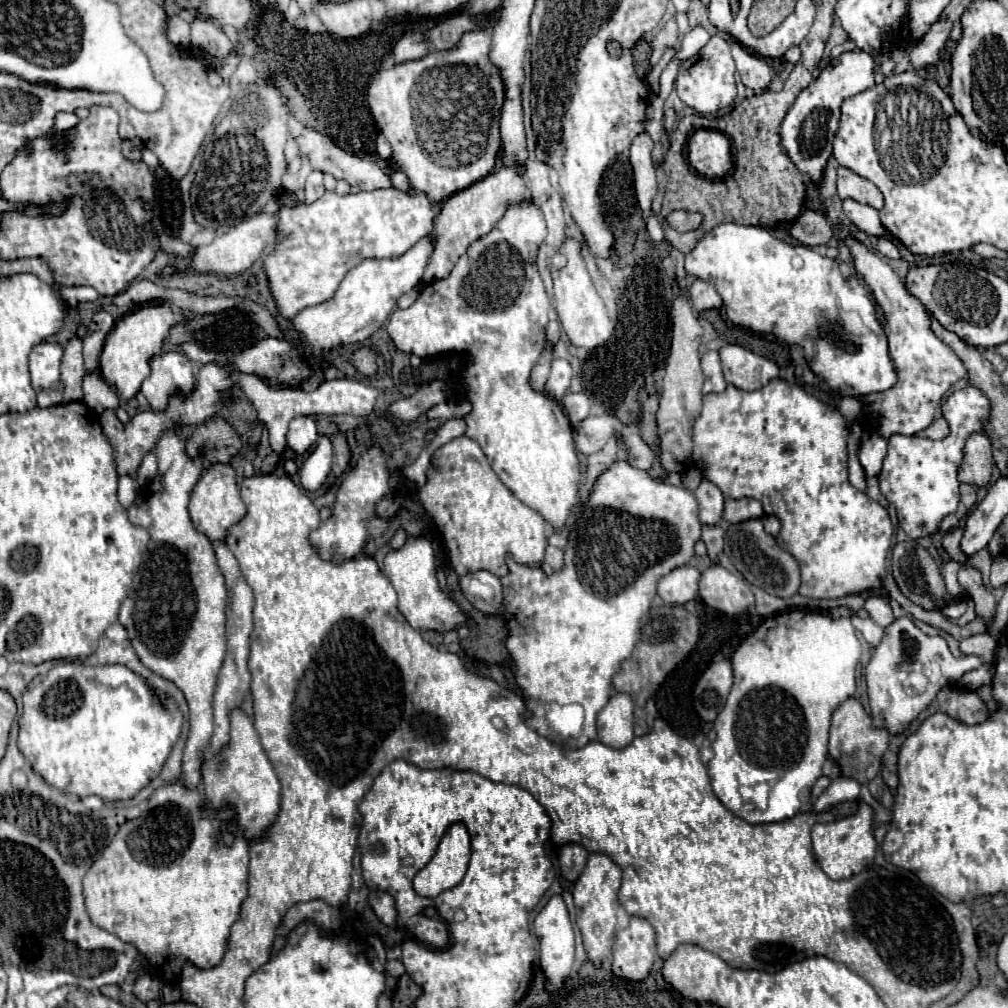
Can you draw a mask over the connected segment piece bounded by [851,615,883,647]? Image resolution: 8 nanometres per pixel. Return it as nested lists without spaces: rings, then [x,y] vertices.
[[[851,615],[851,623],[853,627],[857,627],[857,631],[861,631],[861,635],[865,637],[865,641],[875,647],[877,641],[881,641],[881,633],[883,633],[883,627],[879,627],[875,621],[871,619],[861,619],[859,615]]]

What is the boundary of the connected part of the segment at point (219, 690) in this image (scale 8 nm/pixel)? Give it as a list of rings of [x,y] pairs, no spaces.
[[[213,541],[213,549],[217,555],[217,563],[219,569],[225,577],[225,587],[227,587],[227,599],[229,599],[229,611],[227,611],[227,653],[225,653],[225,661],[223,667],[219,671],[217,677],[217,687],[215,687],[215,695],[213,695],[213,717],[215,717],[215,729],[213,729],[213,737],[211,737],[211,751],[215,753],[217,749],[221,749],[227,741],[229,741],[229,717],[227,713],[235,707],[243,705],[243,697],[245,693],[249,693],[249,683],[251,683],[251,675],[247,669],[247,657],[249,657],[249,635],[253,631],[253,593],[239,569],[237,559],[233,557],[233,553],[227,549],[227,545],[223,541]]]

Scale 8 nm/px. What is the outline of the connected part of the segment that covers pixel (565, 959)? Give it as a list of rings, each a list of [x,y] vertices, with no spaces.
[[[553,895],[549,899],[549,903],[539,911],[539,915],[533,921],[533,931],[539,937],[541,969],[545,973],[545,979],[551,985],[549,991],[557,991],[557,989],[561,989],[563,981],[569,977],[569,971],[571,971],[571,965],[573,965],[573,951],[575,951],[573,949],[575,947],[575,933],[573,933],[573,927],[571,927],[567,905],[565,905],[561,895]]]

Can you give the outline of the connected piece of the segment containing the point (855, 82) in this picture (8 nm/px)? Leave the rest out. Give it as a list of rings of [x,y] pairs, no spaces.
[[[851,51],[843,53],[837,63],[831,63],[825,67],[807,89],[799,93],[791,109],[787,111],[783,123],[781,123],[781,147],[785,155],[793,161],[793,165],[801,171],[807,173],[815,183],[821,183],[825,175],[827,161],[833,155],[833,137],[839,129],[839,117],[841,117],[841,103],[869,87],[875,85],[875,75],[873,75],[873,65],[875,59],[869,53],[861,51]]]

